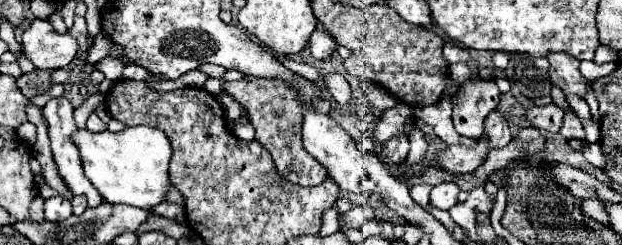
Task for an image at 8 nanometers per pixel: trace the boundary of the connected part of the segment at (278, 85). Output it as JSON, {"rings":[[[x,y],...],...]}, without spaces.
{"rings":[[[244,75],[240,81],[224,83],[222,91],[230,97],[234,97],[248,113],[252,119],[252,125],[256,129],[256,141],[266,147],[266,151],[272,155],[272,161],[276,165],[276,171],[288,179],[294,185],[310,187],[310,185],[320,185],[326,177],[328,171],[302,147],[302,113],[304,105],[296,91],[288,87],[282,79],[256,79],[250,75]]]}

